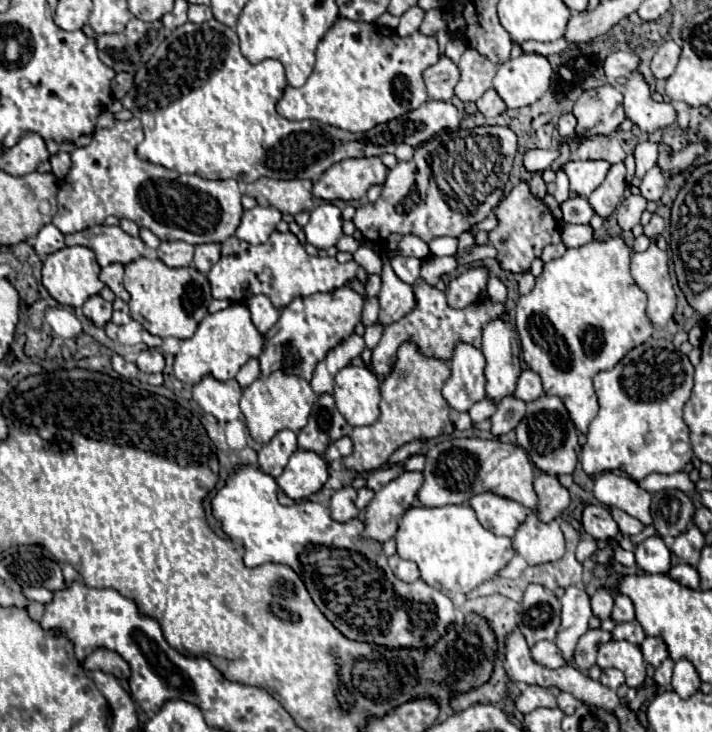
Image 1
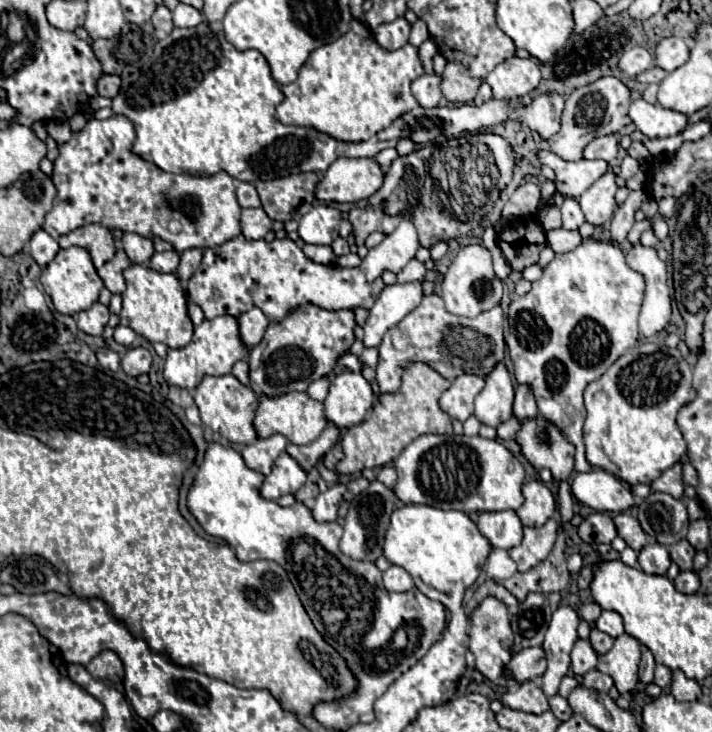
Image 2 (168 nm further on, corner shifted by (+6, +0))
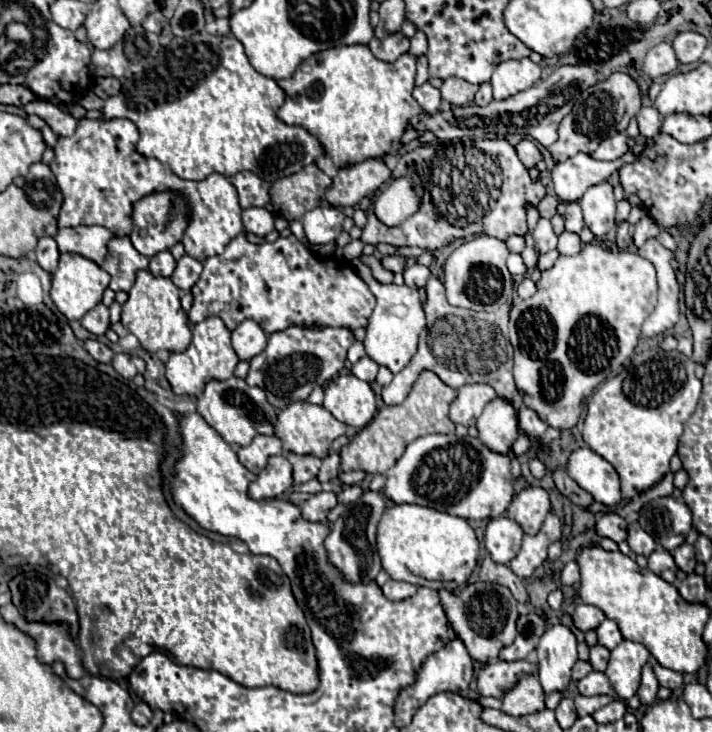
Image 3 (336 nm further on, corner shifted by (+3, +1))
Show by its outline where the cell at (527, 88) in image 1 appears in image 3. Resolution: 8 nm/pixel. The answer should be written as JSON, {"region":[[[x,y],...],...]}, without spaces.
{"region":[[[520,58],[498,64],[490,84],[494,88],[494,98],[504,100],[520,90],[534,86],[538,80],[540,80],[540,66],[534,64],[530,58]]]}

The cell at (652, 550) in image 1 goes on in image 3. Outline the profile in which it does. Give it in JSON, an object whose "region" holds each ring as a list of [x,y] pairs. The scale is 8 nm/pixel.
{"region":[[[658,548],[648,558],[648,570],[652,570],[654,574],[658,574],[660,578],[664,578],[666,582],[674,582],[678,566],[676,566],[674,558],[670,556],[670,552]]]}

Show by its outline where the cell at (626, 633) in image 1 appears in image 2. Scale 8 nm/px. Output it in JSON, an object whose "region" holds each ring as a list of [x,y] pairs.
{"region":[[[591,629],[591,635],[589,635],[589,643],[591,643],[591,647],[595,649],[595,653],[597,655],[605,655],[611,647],[613,647],[613,637],[609,637],[609,635],[605,635],[603,631],[597,631],[597,629]]]}

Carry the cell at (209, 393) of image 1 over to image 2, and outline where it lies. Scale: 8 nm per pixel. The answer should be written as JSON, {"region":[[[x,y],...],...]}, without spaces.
{"region":[[[233,375],[205,377],[199,383],[199,387],[193,391],[193,397],[199,407],[203,425],[215,433],[221,433],[221,437],[225,437],[227,441],[249,445],[259,437],[253,425],[253,417],[257,411],[257,395],[247,385],[243,385],[237,377]]]}

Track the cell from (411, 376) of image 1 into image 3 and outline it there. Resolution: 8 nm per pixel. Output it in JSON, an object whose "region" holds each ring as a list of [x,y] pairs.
{"region":[[[424,370],[402,404],[384,406],[382,410],[378,410],[374,420],[368,426],[364,426],[348,446],[340,450],[340,458],[342,458],[340,468],[344,472],[364,470],[370,474],[384,474],[394,466],[400,454],[404,454],[404,448],[416,438],[434,432],[454,434],[454,422],[448,418],[448,406],[450,400],[454,398],[456,398],[454,388],[446,386],[434,372]]]}

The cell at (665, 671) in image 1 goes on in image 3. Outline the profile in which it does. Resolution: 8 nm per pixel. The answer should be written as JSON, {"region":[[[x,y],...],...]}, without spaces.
{"region":[[[652,662],[652,666],[654,666],[654,674],[656,674],[660,686],[666,686],[666,688],[674,690],[674,688],[680,688],[684,684],[684,676],[680,672],[662,668],[658,662]]]}

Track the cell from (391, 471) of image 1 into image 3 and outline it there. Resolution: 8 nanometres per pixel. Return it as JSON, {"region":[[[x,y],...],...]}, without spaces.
{"region":[[[344,486],[342,492],[338,494],[338,502],[350,504],[350,502],[354,502],[354,500],[360,498],[360,496],[362,496],[362,488],[360,488],[360,486]]]}

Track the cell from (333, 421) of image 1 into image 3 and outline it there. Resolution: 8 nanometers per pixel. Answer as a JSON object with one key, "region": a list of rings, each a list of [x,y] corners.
{"region":[[[286,450],[284,456],[292,462],[292,466],[294,466],[294,482],[298,482],[298,484],[312,480],[318,474],[320,464],[322,464],[322,460],[312,456],[312,454],[292,454],[290,450]]]}

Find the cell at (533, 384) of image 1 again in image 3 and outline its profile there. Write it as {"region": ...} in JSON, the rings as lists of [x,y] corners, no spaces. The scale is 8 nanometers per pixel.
{"region":[[[522,404],[522,408],[520,408],[520,412],[518,412],[518,426],[520,426],[524,432],[532,434],[532,436],[542,436],[542,434],[546,432],[546,428],[548,428],[548,424],[542,422],[542,420],[538,418],[538,414],[536,414],[532,408],[524,406],[524,404]]]}

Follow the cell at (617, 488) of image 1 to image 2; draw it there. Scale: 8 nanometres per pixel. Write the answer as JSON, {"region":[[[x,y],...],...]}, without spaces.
{"region":[[[603,469],[577,473],[571,483],[571,491],[581,503],[589,505],[593,511],[621,513],[631,509],[635,503],[631,489]]]}

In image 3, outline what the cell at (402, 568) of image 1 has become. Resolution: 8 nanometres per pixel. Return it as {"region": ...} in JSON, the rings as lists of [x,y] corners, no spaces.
{"region":[[[388,580],[384,586],[382,586],[382,592],[388,600],[404,600],[404,598],[410,598],[416,594],[416,586],[414,584],[408,584],[408,582],[398,582],[398,580]]]}

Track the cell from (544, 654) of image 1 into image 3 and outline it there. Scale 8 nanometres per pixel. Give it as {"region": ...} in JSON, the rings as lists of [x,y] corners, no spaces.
{"region":[[[494,660],[482,668],[478,674],[478,690],[482,696],[494,696],[494,698],[504,698],[512,686],[524,676],[524,674],[536,674],[536,662],[520,660],[520,662],[504,662],[504,660]]]}

